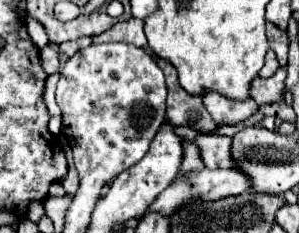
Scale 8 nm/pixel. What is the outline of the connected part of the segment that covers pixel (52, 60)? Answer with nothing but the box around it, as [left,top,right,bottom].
[40,47,60,75]

